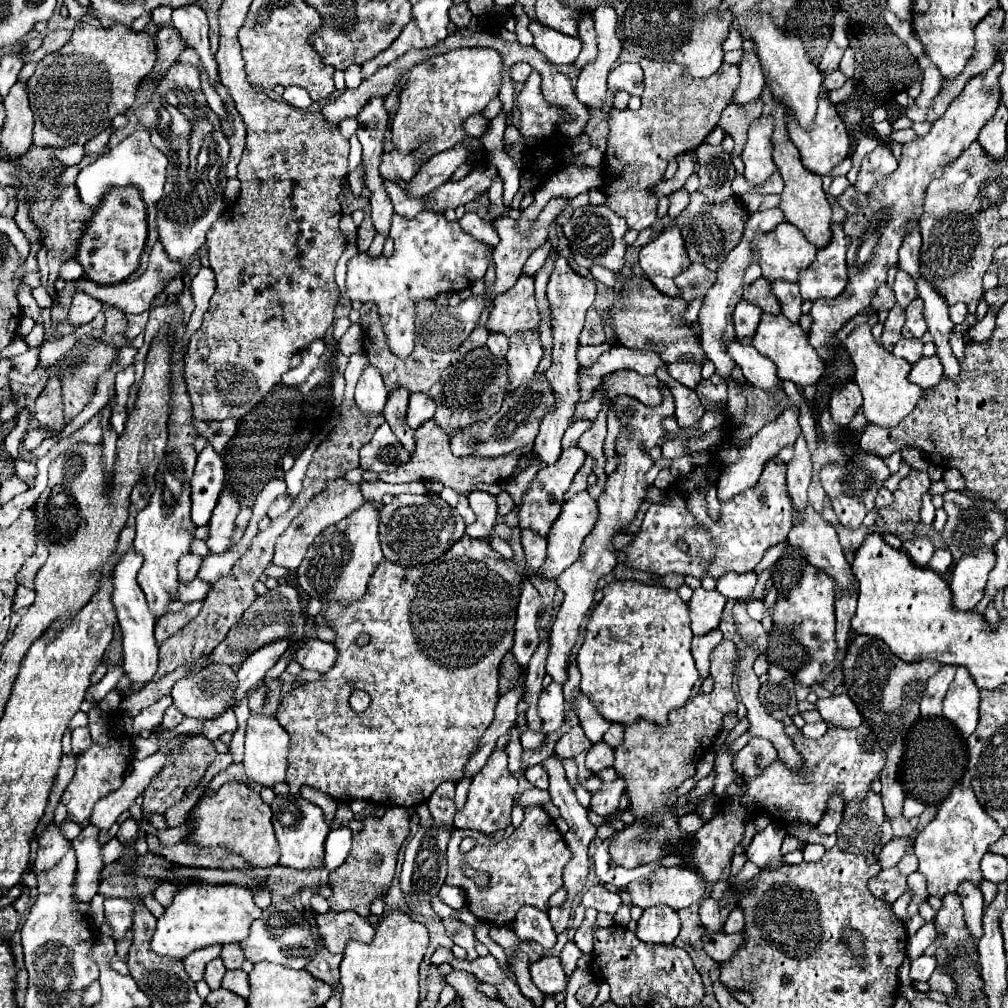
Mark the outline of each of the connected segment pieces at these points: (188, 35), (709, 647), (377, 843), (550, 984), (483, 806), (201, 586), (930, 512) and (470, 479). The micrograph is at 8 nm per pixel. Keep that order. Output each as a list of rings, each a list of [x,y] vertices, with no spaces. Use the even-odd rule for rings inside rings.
[[[197,5],[177,7],[173,9],[173,27],[183,35],[187,45],[199,53],[201,65],[205,67],[209,81],[215,85],[219,79],[219,73],[217,73],[217,61],[209,51],[209,37],[207,37],[209,23],[207,23],[205,11]]]
[[[719,629],[711,631],[711,635],[693,637],[693,641],[691,641],[691,653],[693,653],[693,659],[697,663],[697,669],[699,669],[701,677],[709,675],[709,655],[721,643],[721,639],[723,639],[723,635],[721,635]]]
[[[391,807],[383,817],[365,817],[363,823],[365,829],[353,835],[353,849],[345,863],[329,873],[333,891],[329,905],[333,911],[349,909],[359,913],[361,917],[367,917],[371,901],[391,885],[397,865],[397,853],[409,835],[409,813],[405,807]]]
[[[541,957],[533,963],[529,963],[531,979],[537,985],[537,989],[545,995],[555,995],[559,991],[567,989],[567,975],[561,967],[559,957]]]
[[[495,749],[487,761],[487,765],[471,779],[467,803],[463,811],[455,815],[455,827],[459,829],[477,829],[481,833],[495,833],[505,829],[511,823],[511,809],[517,795],[517,779],[507,769],[507,751]]]
[[[199,577],[193,579],[189,585],[179,583],[179,601],[191,603],[191,601],[203,601],[211,589],[211,583],[203,583]]]
[[[927,491],[927,495],[923,495],[923,505],[921,505],[921,523],[931,525],[933,515],[935,515],[935,507],[933,507],[933,501],[931,501],[931,493]]]
[[[429,419],[427,423],[423,423],[423,427],[419,427],[415,431],[415,439],[417,439],[417,451],[415,455],[409,459],[409,463],[399,465],[393,472],[383,472],[381,481],[387,483],[409,483],[409,481],[429,481],[429,479],[437,479],[441,481],[445,487],[451,487],[455,491],[459,491],[459,498],[456,510],[464,519],[466,525],[474,523],[476,516],[471,512],[468,498],[465,494],[473,491],[473,487],[477,483],[503,483],[503,479],[509,479],[521,459],[521,451],[509,453],[509,455],[501,455],[501,457],[477,457],[477,455],[469,455],[469,457],[455,457],[449,451],[449,443],[447,443],[447,435],[445,431],[437,431],[439,427],[435,425],[433,419]]]

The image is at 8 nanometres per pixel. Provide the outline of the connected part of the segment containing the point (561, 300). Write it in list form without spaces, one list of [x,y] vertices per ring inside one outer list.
[[[559,257],[555,261],[555,269],[553,269],[547,284],[547,299],[549,299],[551,309],[555,313],[553,315],[555,317],[555,329],[553,329],[555,343],[553,343],[553,363],[547,369],[545,377],[549,379],[549,383],[555,391],[555,407],[541,421],[541,429],[539,429],[539,435],[535,439],[533,449],[539,453],[539,459],[545,465],[553,465],[561,455],[561,439],[563,439],[563,433],[567,431],[567,427],[573,423],[575,405],[579,401],[579,367],[581,367],[577,361],[579,331],[583,329],[585,311],[588,311],[589,307],[593,305],[595,283],[591,279],[575,273],[569,267],[569,261],[565,257]]]

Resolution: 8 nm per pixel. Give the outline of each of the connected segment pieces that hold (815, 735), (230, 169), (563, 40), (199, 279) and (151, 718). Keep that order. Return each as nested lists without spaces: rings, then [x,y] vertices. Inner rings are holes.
[[[819,721],[819,723],[807,723],[803,729],[801,729],[801,733],[805,735],[805,737],[809,737],[809,739],[819,739],[819,737],[823,737],[825,735],[825,731],[827,731],[827,725],[825,725],[825,721]]]
[[[219,81],[219,87],[215,87],[215,89],[217,89],[217,93],[221,95],[221,99],[223,99],[223,103],[225,103],[225,109],[227,109],[227,113],[229,113],[231,121],[233,121],[233,127],[235,127],[235,131],[233,131],[233,135],[231,135],[231,139],[229,139],[231,153],[229,153],[229,163],[227,163],[227,177],[235,177],[235,175],[237,175],[237,165],[239,165],[241,153],[243,153],[243,149],[245,149],[245,131],[247,131],[247,129],[245,129],[245,123],[243,123],[239,111],[235,109],[235,103],[233,103],[229,91],[225,89],[225,85]]]
[[[539,21],[529,23],[529,31],[535,37],[533,47],[541,51],[551,63],[555,65],[566,65],[574,63],[579,55],[579,39],[567,37],[555,29],[549,29],[541,25]]]
[[[201,267],[201,271],[195,275],[195,279],[191,283],[191,291],[193,291],[193,299],[195,299],[195,311],[191,313],[191,319],[187,323],[185,343],[201,327],[201,317],[209,309],[209,301],[215,293],[215,275],[209,267]]]
[[[171,695],[161,697],[157,703],[153,703],[151,707],[147,707],[147,709],[144,709],[139,715],[135,716],[132,723],[135,735],[137,735],[139,729],[151,729],[151,731],[153,731],[153,727],[157,727],[157,725],[161,723],[161,717],[163,717],[165,709],[167,709],[171,703],[173,703]]]

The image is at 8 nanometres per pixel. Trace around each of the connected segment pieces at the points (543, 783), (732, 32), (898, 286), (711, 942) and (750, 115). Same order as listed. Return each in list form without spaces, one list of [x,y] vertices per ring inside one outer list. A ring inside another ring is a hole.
[[[533,765],[525,771],[527,781],[537,787],[537,789],[549,789],[549,779],[547,779],[547,771],[541,765]]]
[[[731,25],[729,27],[729,35],[723,43],[723,49],[725,51],[733,51],[733,49],[741,49],[741,41],[743,41],[743,35],[741,35],[741,29],[737,25]]]
[[[897,271],[897,277],[895,277],[895,283],[893,283],[893,291],[895,291],[895,297],[897,297],[897,305],[901,305],[903,309],[913,301],[917,299],[917,283],[911,275],[907,275],[905,271]]]
[[[705,933],[705,937],[703,937],[703,949],[719,965],[725,963],[725,961],[729,961],[733,957],[733,953],[743,943],[745,943],[743,933],[733,933],[733,935],[725,935],[725,933]]]
[[[757,99],[755,103],[747,103],[747,107],[739,107],[739,105],[731,103],[731,105],[723,111],[719,125],[721,125],[723,131],[725,131],[727,135],[731,135],[733,141],[735,141],[733,155],[737,155],[737,157],[741,155],[743,145],[745,145],[745,139],[747,139],[749,123],[755,121],[761,113],[763,113],[763,101],[761,101],[761,99]]]

